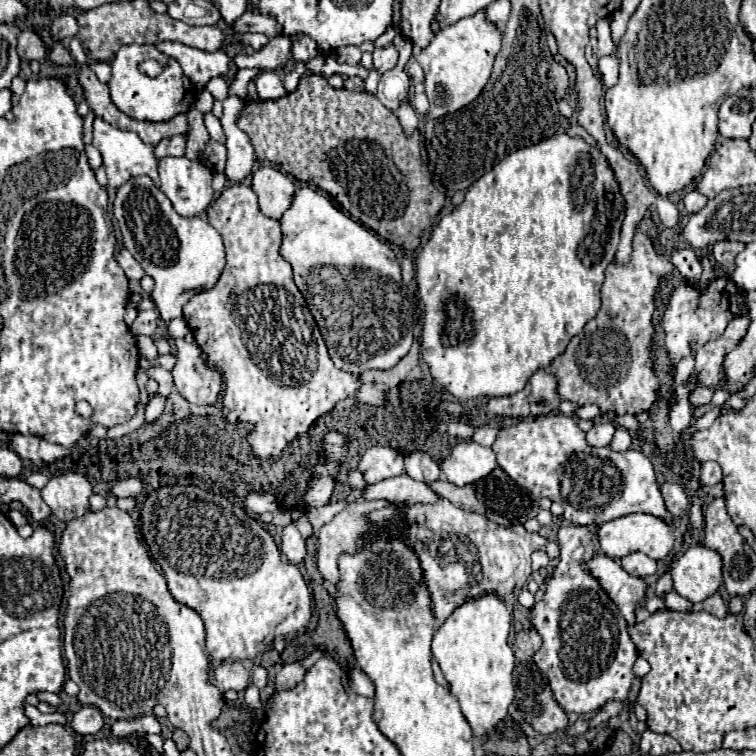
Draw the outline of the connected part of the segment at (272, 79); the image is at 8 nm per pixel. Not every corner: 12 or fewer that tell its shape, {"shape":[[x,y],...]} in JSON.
{"shape":[[274,70],[256,76],[262,100],[286,96],[284,84]]}

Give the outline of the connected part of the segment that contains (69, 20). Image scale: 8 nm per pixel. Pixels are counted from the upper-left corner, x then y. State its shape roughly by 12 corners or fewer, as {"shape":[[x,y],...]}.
{"shape":[[60,14],[52,22],[56,40],[68,40],[78,34],[76,18]]}

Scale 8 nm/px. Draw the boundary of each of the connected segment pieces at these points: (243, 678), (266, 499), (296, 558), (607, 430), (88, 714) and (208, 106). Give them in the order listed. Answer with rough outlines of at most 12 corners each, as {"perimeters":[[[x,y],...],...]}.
{"perimeters":[[[222,662],[210,672],[220,692],[242,692],[250,672],[240,662]],[[250,492],[242,498],[254,514],[276,510],[268,492]],[[294,524],[284,526],[282,552],[300,566],[306,554],[304,538]],[[596,422],[586,432],[590,446],[608,446],[614,436],[614,424]],[[82,706],[72,718],[72,728],[82,736],[104,726],[102,712]],[[206,89],[198,93],[194,103],[203,114],[212,111],[213,96]]]}

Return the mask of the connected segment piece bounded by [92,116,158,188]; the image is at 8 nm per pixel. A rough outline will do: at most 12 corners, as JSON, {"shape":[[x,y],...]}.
{"shape":[[94,118],[94,140],[110,186],[148,174],[158,182],[154,146]]}

